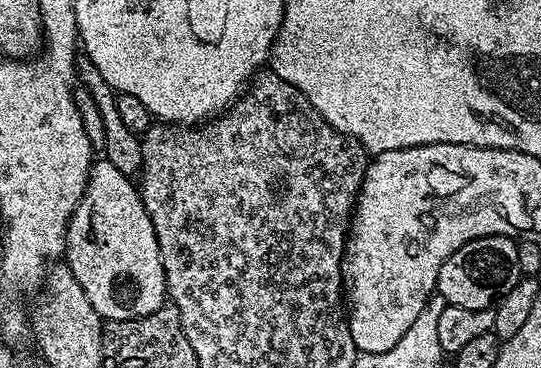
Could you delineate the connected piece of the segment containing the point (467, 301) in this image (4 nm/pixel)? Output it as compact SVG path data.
M486 232L463 244L439 268L436 293L444 296L446 303L459 308L488 310L500 302L503 295L511 292L515 284L523 277L519 268L517 242L509 239L505 232Z

